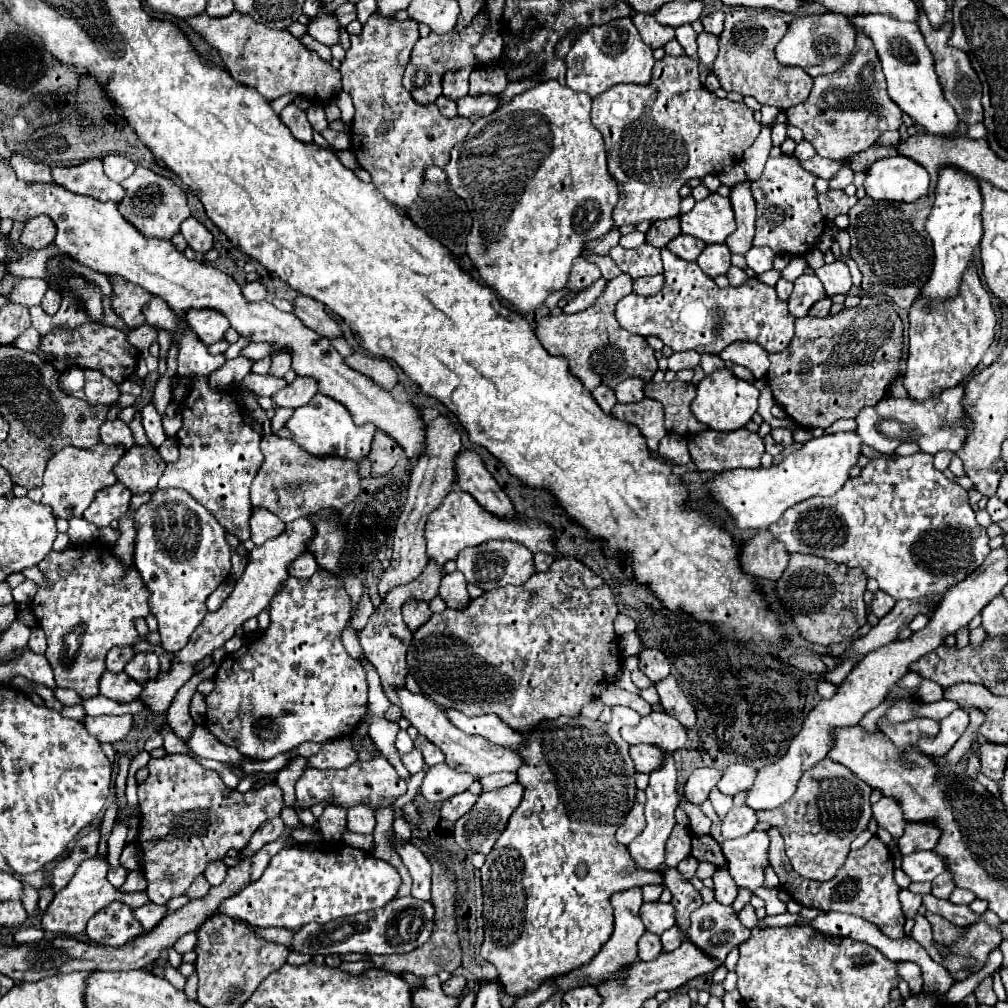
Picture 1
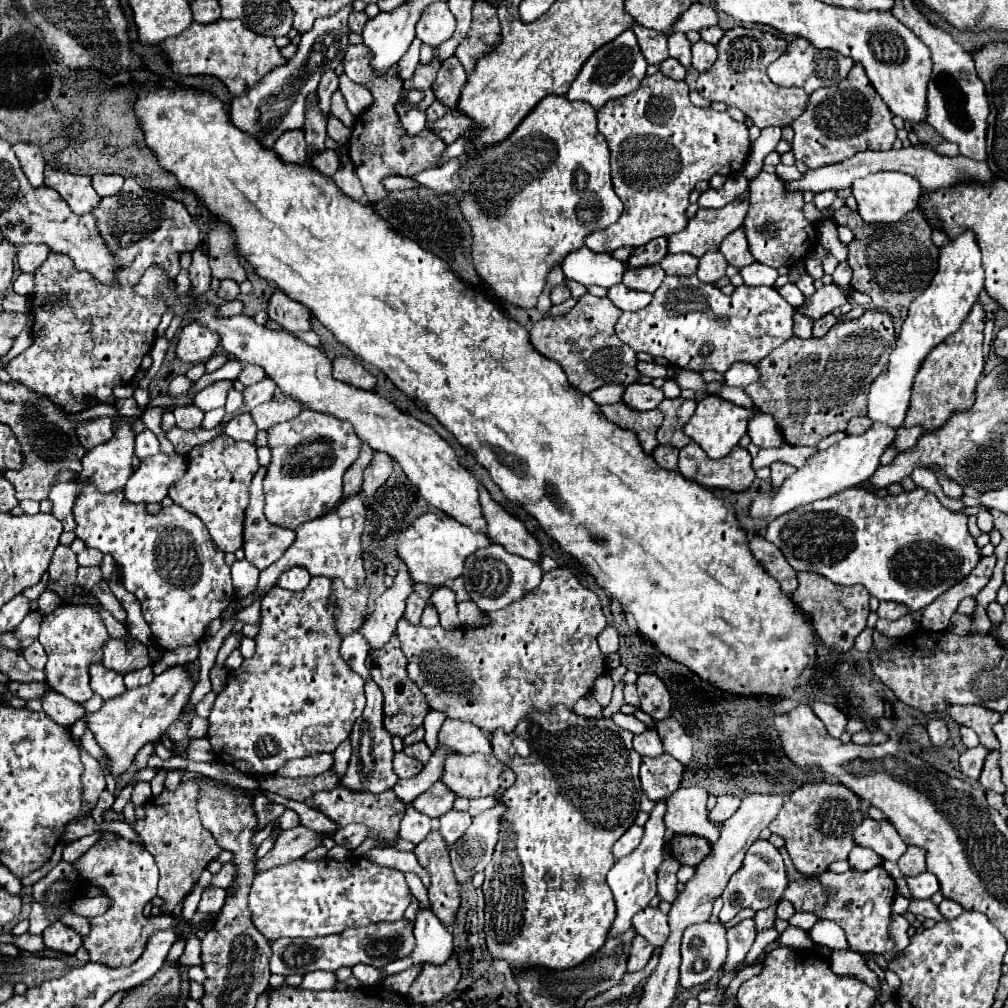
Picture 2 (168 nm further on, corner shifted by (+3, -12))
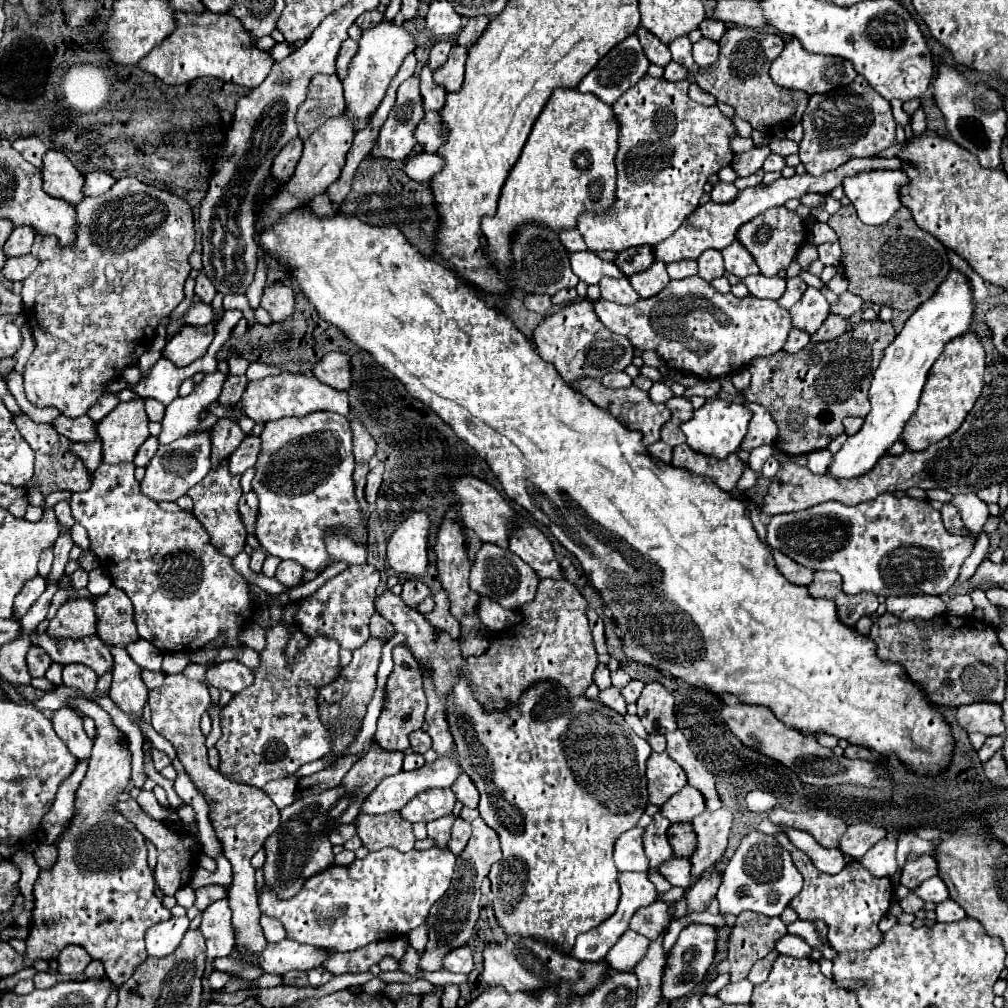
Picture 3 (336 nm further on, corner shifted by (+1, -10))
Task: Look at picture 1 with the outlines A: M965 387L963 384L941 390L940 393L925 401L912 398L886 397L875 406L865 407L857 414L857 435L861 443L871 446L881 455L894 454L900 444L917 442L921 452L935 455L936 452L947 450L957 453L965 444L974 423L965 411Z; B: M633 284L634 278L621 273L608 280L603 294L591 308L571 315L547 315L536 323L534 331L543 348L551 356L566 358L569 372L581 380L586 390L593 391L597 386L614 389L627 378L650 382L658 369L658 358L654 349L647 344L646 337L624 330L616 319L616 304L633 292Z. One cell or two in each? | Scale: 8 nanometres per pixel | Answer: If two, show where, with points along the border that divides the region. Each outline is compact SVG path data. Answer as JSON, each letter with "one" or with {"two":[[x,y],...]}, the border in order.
{"A":"one","B":"one"}

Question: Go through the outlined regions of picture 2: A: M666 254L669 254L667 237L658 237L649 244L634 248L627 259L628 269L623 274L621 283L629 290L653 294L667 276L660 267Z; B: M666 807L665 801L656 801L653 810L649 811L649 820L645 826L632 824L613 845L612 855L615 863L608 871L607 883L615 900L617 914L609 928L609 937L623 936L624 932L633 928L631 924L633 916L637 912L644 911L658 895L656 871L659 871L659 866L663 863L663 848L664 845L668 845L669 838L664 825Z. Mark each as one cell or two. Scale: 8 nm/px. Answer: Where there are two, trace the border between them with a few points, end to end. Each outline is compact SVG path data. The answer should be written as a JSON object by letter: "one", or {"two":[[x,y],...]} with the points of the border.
{"A":{"two":[[659,263],[643,265],[628,269]]},"B":{"two":[[643,827],[643,835],[636,847],[628,855],[615,861]]}}

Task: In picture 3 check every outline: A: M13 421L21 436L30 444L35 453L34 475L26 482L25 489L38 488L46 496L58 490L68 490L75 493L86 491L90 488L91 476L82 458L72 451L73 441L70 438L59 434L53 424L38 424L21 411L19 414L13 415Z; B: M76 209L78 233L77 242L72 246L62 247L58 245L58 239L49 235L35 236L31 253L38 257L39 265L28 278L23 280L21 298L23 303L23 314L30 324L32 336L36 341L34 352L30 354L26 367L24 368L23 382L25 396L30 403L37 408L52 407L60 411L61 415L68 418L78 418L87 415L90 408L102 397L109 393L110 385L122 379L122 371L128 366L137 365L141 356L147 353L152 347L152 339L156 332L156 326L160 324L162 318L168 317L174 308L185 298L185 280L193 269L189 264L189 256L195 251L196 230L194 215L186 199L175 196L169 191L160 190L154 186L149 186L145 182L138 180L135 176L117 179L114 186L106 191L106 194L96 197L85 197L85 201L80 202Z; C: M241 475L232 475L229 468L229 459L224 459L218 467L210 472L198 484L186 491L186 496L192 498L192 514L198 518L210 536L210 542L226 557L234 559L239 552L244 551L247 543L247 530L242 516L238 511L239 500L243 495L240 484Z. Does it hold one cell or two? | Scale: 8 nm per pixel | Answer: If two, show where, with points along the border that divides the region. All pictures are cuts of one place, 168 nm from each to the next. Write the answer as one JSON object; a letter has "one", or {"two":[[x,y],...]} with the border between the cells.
{"A":"one","B":"one","C":"one"}

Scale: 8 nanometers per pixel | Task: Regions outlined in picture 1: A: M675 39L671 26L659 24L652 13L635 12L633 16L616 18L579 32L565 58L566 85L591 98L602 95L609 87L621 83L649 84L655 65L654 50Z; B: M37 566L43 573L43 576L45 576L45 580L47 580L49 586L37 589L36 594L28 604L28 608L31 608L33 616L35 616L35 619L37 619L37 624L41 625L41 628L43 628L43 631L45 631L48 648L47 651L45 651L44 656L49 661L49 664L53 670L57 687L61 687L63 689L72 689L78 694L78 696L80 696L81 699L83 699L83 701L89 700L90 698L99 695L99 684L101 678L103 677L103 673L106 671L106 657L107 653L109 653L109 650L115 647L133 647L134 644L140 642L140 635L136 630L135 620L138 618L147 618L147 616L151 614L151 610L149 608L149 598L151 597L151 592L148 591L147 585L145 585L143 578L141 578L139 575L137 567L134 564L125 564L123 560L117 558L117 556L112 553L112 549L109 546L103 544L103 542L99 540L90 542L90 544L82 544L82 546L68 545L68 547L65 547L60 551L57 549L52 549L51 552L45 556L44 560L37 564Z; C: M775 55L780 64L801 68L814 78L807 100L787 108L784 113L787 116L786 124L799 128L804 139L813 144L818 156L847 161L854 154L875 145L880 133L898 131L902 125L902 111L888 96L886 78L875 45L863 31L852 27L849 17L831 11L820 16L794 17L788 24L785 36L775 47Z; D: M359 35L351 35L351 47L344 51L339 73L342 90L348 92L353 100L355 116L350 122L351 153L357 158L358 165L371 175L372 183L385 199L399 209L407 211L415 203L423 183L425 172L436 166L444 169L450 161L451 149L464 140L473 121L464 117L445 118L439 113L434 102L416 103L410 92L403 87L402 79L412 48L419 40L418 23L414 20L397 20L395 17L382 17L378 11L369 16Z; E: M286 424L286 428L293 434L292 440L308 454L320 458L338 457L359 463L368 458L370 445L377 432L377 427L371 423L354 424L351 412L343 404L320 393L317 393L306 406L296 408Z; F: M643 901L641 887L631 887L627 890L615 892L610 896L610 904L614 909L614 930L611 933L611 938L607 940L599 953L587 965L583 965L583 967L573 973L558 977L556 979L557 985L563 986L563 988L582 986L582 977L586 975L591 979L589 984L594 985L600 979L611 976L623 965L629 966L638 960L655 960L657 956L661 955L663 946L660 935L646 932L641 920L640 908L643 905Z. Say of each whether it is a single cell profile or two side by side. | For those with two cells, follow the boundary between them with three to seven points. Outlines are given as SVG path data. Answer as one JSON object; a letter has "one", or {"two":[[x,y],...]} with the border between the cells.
{"A":{"two":[[631,16],[632,24],[638,31],[638,34],[653,51]]},"B":"one","C":{"two":[[857,30],[855,32],[854,48],[848,59],[837,71],[818,75],[814,79]]},"D":"one","E":"one","F":{"two":[[645,932],[637,940],[638,959]]}}

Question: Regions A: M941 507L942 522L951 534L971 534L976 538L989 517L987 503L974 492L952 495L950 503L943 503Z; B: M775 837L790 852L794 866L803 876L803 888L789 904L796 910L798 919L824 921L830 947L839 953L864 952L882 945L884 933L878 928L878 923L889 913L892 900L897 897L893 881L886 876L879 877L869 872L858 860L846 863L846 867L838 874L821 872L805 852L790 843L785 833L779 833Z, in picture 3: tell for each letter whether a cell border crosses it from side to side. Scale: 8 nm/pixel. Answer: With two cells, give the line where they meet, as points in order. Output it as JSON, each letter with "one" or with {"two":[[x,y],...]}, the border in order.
{"A":{"two":[[950,504],[958,511],[963,525],[970,533]]},"B":"one"}

